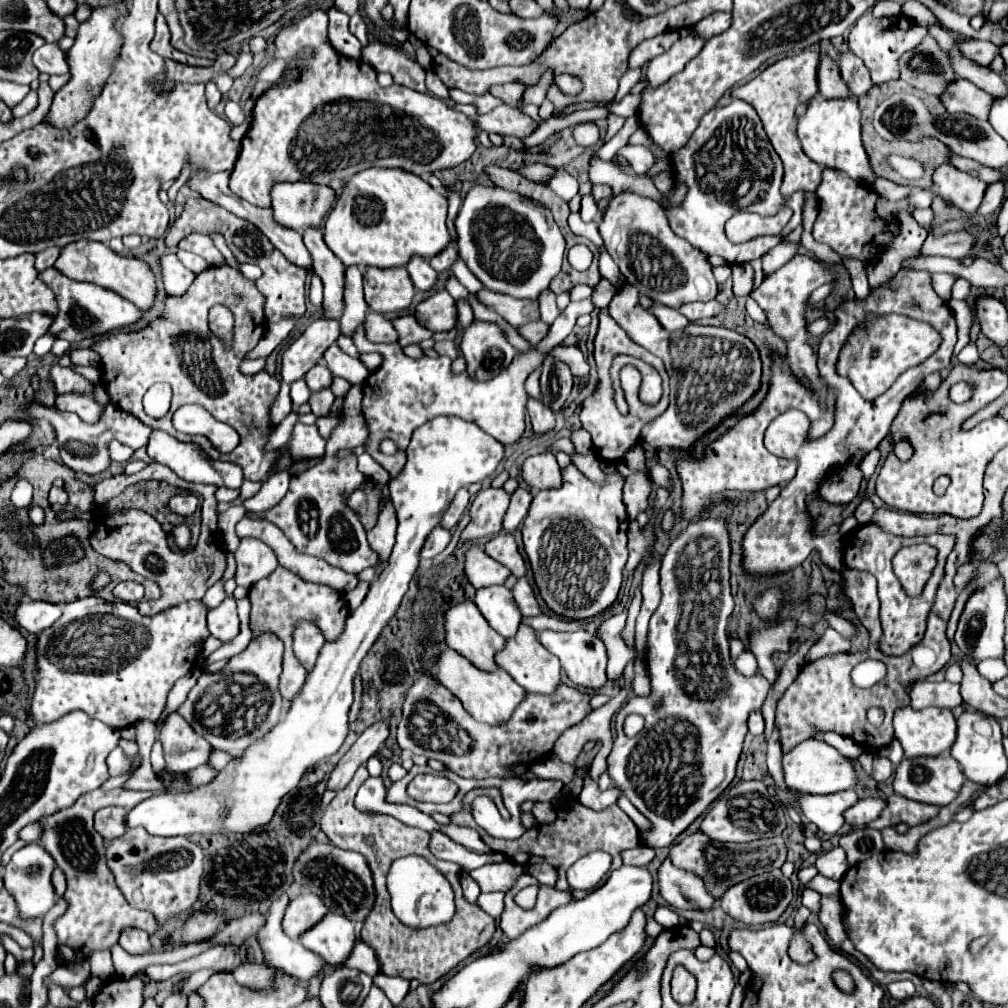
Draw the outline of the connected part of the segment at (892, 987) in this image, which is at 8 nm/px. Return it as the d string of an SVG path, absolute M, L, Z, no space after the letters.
M902 980L902 982L892 982L886 986L888 992L892 994L892 998L896 1000L906 1000L906 998L912 998L914 996L914 984L908 982L908 980Z

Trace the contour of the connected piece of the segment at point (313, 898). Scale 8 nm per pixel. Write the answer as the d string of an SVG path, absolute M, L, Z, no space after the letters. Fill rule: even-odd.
M312 892L298 894L286 906L286 912L282 918L282 930L286 936L296 940L302 932L312 928L326 912L328 912L328 908L316 894L312 894Z

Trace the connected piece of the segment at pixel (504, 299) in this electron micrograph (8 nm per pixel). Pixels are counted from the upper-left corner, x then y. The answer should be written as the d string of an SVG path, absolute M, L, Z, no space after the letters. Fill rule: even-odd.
M486 288L480 290L480 292L476 292L476 296L478 296L478 300L484 306L492 308L494 312L498 312L512 326L520 326L520 324L526 324L526 322L532 322L532 320L540 318L540 314L538 314L538 302L518 300L518 298L512 298L512 296L490 292Z

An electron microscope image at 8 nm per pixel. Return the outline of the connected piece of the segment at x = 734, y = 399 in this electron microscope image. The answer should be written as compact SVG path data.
M624 286L608 306L610 316L630 336L632 342L664 360L670 376L670 406L642 430L642 440L652 448L674 448L692 454L698 436L714 430L734 410L742 408L760 390L760 352L756 344L728 328L688 324L686 330L668 332L658 320L638 304L638 290Z

